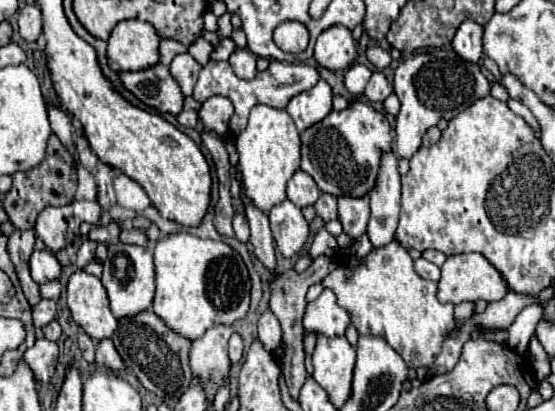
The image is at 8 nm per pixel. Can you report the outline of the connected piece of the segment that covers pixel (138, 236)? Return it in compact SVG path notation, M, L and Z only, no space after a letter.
M123 229L121 241L123 243L135 243L135 245L141 245L141 247L149 247L151 245L147 235L145 235L145 231L141 231L141 229Z

